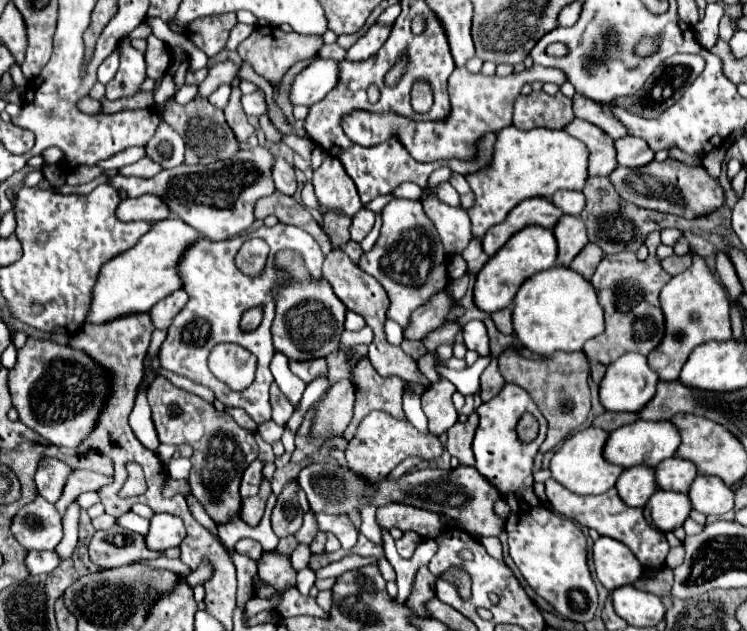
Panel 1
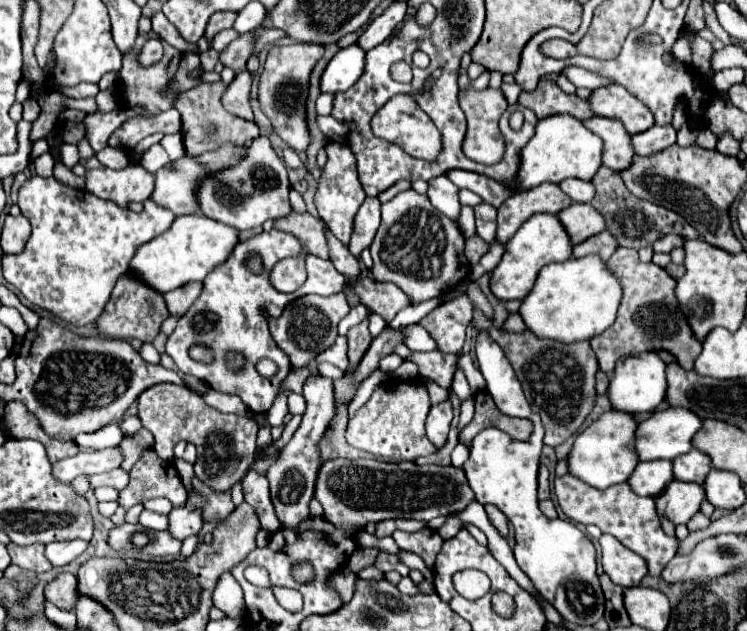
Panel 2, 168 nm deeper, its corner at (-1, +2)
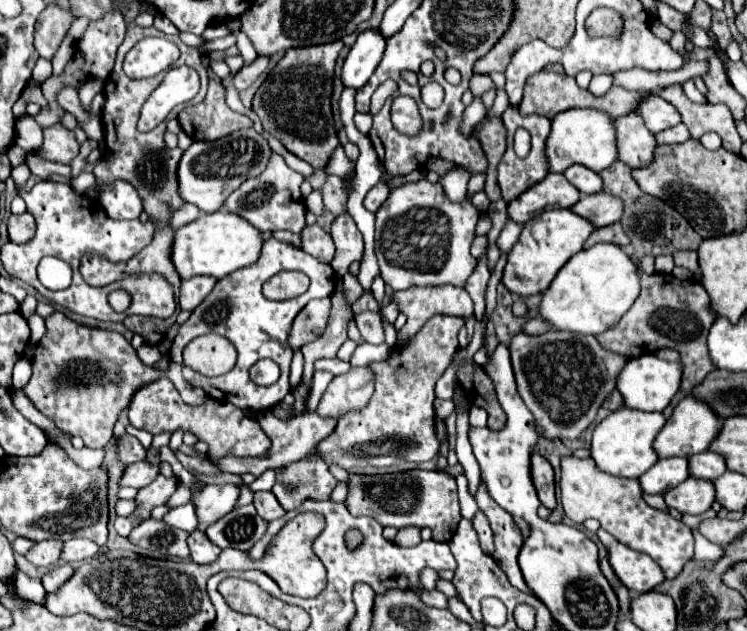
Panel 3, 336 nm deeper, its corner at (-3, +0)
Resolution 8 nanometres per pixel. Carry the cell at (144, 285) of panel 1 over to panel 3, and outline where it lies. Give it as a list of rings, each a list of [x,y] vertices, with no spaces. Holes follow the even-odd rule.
[[[218,210],[214,214],[202,214],[198,220],[178,228],[172,246],[172,262],[176,264],[176,270],[182,280],[198,274],[224,278],[238,268],[252,266],[260,258],[262,244],[262,232],[254,228],[248,220],[238,214]]]

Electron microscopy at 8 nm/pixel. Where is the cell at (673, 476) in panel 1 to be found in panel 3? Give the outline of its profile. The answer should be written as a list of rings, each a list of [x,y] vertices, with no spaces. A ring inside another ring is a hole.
[[[710,450],[692,456],[688,462],[690,462],[690,476],[694,476],[694,478],[716,480],[718,476],[722,476],[728,470],[726,456],[722,456],[718,452],[710,452]]]

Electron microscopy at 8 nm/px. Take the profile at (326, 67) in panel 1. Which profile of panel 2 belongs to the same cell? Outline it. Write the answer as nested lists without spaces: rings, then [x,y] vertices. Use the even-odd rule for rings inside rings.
[[[356,44],[338,50],[320,76],[320,92],[336,94],[348,90],[364,70],[364,56],[364,50],[360,50]]]

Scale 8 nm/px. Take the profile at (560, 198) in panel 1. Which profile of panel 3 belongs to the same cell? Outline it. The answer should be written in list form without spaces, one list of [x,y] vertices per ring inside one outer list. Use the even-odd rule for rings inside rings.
[[[572,164],[564,176],[582,192],[582,194],[596,194],[602,192],[602,178],[598,172],[582,166],[582,164]]]

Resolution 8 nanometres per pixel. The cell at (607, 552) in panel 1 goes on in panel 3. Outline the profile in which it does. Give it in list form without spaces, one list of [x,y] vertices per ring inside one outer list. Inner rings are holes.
[[[598,530],[596,536],[608,548],[610,564],[616,576],[632,594],[644,594],[648,590],[654,590],[660,582],[666,580],[662,568],[648,554],[620,544],[606,530]]]

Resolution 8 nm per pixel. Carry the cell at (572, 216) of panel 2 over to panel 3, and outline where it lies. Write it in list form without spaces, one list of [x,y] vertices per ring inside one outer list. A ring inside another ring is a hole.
[[[598,192],[598,194],[582,196],[572,210],[576,214],[584,216],[586,220],[590,220],[594,226],[602,228],[602,226],[608,226],[608,224],[618,222],[622,218],[624,202],[618,196]]]

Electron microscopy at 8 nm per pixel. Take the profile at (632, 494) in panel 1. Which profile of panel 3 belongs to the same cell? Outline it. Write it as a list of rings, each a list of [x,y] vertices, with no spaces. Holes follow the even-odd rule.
[[[662,458],[644,476],[640,476],[640,486],[646,494],[664,494],[668,488],[674,488],[688,476],[688,458]]]

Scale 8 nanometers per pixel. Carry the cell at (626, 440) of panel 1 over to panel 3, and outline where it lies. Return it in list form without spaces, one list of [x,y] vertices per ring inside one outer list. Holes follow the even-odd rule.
[[[686,396],[674,408],[674,414],[668,418],[666,426],[656,436],[656,452],[658,452],[660,458],[668,458],[668,456],[686,456],[686,458],[690,458],[694,454],[700,454],[700,452],[708,450],[712,440],[718,436],[720,428],[722,428],[722,418],[706,402],[700,402],[698,398]]]

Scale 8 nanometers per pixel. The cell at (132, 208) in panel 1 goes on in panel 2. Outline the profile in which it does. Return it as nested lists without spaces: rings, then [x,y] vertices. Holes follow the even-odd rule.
[[[222,146],[222,150],[216,150],[216,154],[202,154],[198,158],[182,158],[178,162],[172,162],[164,168],[160,168],[156,172],[156,186],[154,192],[150,194],[150,200],[162,208],[172,210],[176,216],[182,214],[196,214],[198,212],[198,204],[194,198],[194,186],[208,174],[214,170],[220,170],[222,166],[230,166],[234,162],[238,162],[238,158],[244,154],[246,146]]]

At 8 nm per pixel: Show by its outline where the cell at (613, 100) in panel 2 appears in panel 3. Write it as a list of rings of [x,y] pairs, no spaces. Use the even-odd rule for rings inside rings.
[[[652,94],[648,100],[644,100],[644,104],[640,104],[640,108],[636,112],[640,112],[644,116],[644,122],[646,122],[648,130],[654,132],[654,134],[682,122],[680,112],[670,102],[662,100],[656,94]]]

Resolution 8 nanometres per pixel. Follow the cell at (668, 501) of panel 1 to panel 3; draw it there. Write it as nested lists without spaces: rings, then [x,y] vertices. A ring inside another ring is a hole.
[[[690,476],[676,488],[670,488],[664,494],[664,500],[680,514],[702,514],[714,502],[714,484],[710,480]]]

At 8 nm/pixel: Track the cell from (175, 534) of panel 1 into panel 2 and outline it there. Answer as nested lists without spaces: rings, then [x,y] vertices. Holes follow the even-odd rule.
[[[188,502],[182,508],[174,508],[168,514],[168,532],[176,540],[184,540],[188,536],[198,534],[202,524],[204,524],[202,510],[196,502]]]

